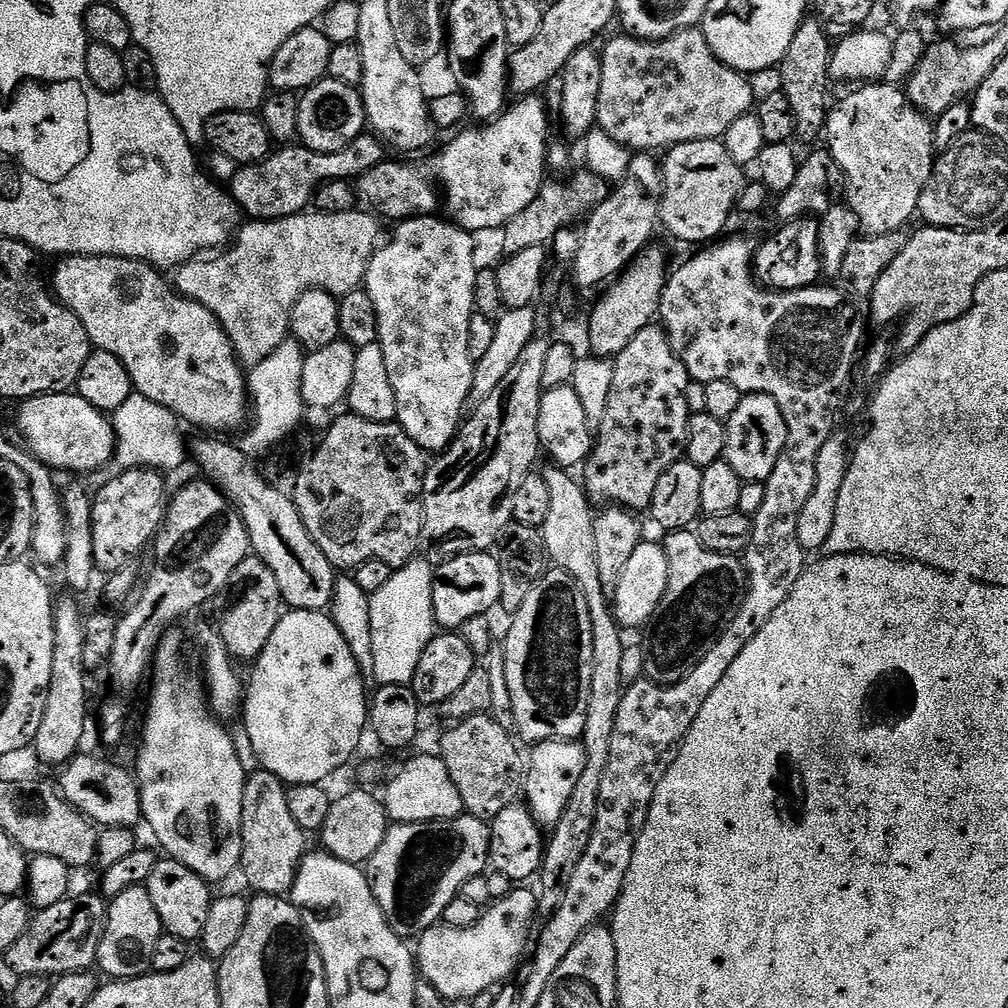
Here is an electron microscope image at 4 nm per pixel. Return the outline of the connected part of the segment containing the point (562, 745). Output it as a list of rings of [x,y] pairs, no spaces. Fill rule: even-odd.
[[[543,740],[531,751],[526,756],[526,779],[522,792],[536,823],[541,829],[551,830],[558,818],[562,818],[562,810],[566,810],[570,794],[574,794],[578,786],[578,778],[582,778],[582,770],[586,767],[586,750],[583,743],[574,740]]]

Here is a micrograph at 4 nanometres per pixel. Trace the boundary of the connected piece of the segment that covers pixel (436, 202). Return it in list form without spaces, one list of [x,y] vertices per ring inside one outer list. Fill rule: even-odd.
[[[539,95],[521,96],[509,103],[504,111],[496,117],[481,123],[480,128],[472,128],[461,136],[456,136],[437,156],[424,160],[421,164],[399,164],[391,158],[385,159],[374,170],[357,176],[354,181],[356,203],[377,218],[385,221],[399,222],[411,220],[421,214],[436,214],[440,208],[440,192],[445,196],[444,204],[448,207],[447,215],[467,232],[479,234],[491,228],[503,229],[510,218],[518,218],[534,198],[538,198],[540,185],[546,180],[546,163],[548,157],[548,108],[540,101]]]

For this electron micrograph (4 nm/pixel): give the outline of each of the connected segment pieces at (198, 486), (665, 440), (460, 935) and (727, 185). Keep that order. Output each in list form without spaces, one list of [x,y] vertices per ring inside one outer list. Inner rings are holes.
[[[195,478],[179,493],[171,497],[164,513],[164,522],[150,545],[152,552],[152,569],[147,569],[138,595],[127,605],[128,613],[117,619],[114,630],[114,650],[108,659],[106,673],[112,683],[112,692],[116,696],[108,696],[100,708],[100,740],[108,748],[116,748],[124,740],[128,732],[128,699],[140,688],[144,675],[149,675],[156,658],[156,649],[164,633],[175,624],[175,620],[183,618],[187,612],[203,606],[207,600],[215,601],[220,591],[226,586],[231,572],[250,554],[248,531],[239,512],[229,504],[224,493],[207,478]]]
[[[659,323],[647,324],[638,330],[634,342],[614,357],[614,383],[610,385],[610,402],[606,402],[598,435],[592,446],[592,455],[583,465],[582,483],[589,500],[596,506],[616,506],[629,510],[651,509],[658,478],[674,462],[685,455],[688,447],[688,417],[690,407],[684,395],[688,392],[690,377],[686,366],[672,349],[672,340]]]
[[[516,886],[506,898],[495,901],[474,926],[429,928],[419,937],[420,945],[414,948],[419,975],[428,980],[445,1000],[470,1002],[482,994],[482,990],[503,985],[507,981],[504,979],[519,966],[520,959],[522,964],[530,944],[528,931],[535,916],[538,916],[537,893],[531,892],[528,886]]]
[[[720,140],[673,144],[663,156],[660,194],[660,224],[663,231],[665,228],[674,239],[685,240],[695,246],[715,241],[721,235],[719,232],[727,226],[728,215],[737,211],[740,192],[746,183],[745,169],[730,158]]]

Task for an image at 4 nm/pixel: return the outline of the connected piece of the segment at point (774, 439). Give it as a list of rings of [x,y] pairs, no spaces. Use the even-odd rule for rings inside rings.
[[[750,392],[741,395],[738,410],[730,414],[724,425],[726,446],[724,461],[734,466],[738,478],[745,482],[766,481],[774,474],[774,466],[778,466],[778,458],[782,458],[782,450],[786,446],[786,418],[782,418],[782,410],[774,398],[766,394]]]

